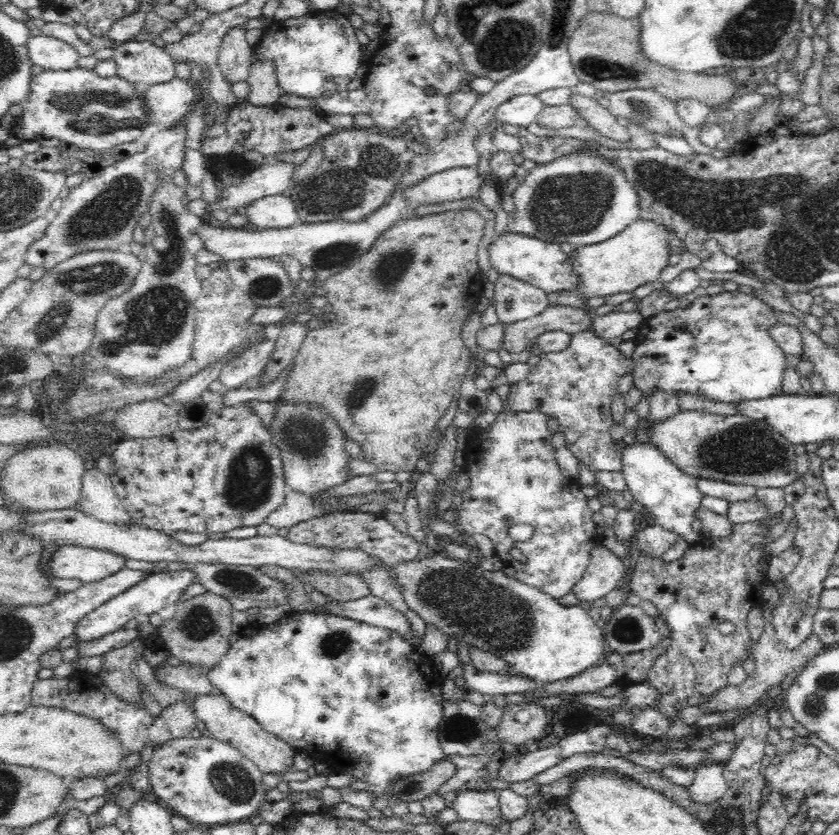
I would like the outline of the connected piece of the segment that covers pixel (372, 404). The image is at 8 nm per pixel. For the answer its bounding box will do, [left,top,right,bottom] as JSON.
[276,209,486,472]

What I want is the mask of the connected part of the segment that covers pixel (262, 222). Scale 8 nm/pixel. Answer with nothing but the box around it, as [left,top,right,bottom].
[245,193,299,230]

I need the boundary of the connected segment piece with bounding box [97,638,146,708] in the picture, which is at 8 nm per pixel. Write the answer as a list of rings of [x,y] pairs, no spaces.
[[[138,638],[130,645],[102,655],[104,663],[97,674],[107,690],[121,696],[124,702],[131,702],[140,708],[144,708],[142,691],[139,680],[131,671],[131,664],[145,649],[144,639]]]

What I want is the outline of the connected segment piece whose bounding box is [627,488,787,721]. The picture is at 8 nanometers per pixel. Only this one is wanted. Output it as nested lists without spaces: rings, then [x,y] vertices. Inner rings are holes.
[[[759,488],[755,494],[755,499],[767,508],[767,516],[764,520],[742,524],[733,523],[730,536],[711,539],[712,546],[696,544],[690,550],[686,549],[686,554],[683,554],[680,559],[671,562],[640,553],[628,580],[627,590],[638,594],[641,600],[655,604],[659,614],[664,617],[667,625],[671,628],[669,636],[671,644],[668,646],[667,652],[664,652],[664,655],[660,655],[654,661],[653,667],[648,671],[644,680],[659,690],[659,699],[654,701],[652,705],[669,720],[674,721],[682,709],[687,706],[698,706],[707,701],[710,695],[714,695],[715,692],[728,686],[727,678],[733,664],[742,664],[747,658],[747,649],[755,646],[750,639],[746,617],[752,606],[764,606],[760,590],[772,583],[768,579],[767,573],[762,573],[758,568],[761,561],[768,563],[772,558],[766,549],[767,544],[763,542],[763,539],[767,537],[766,533],[772,526],[767,527],[765,522],[770,517],[781,514],[787,505],[783,488]],[[722,622],[732,622],[735,626],[734,632],[732,634],[720,633],[718,626]]]

